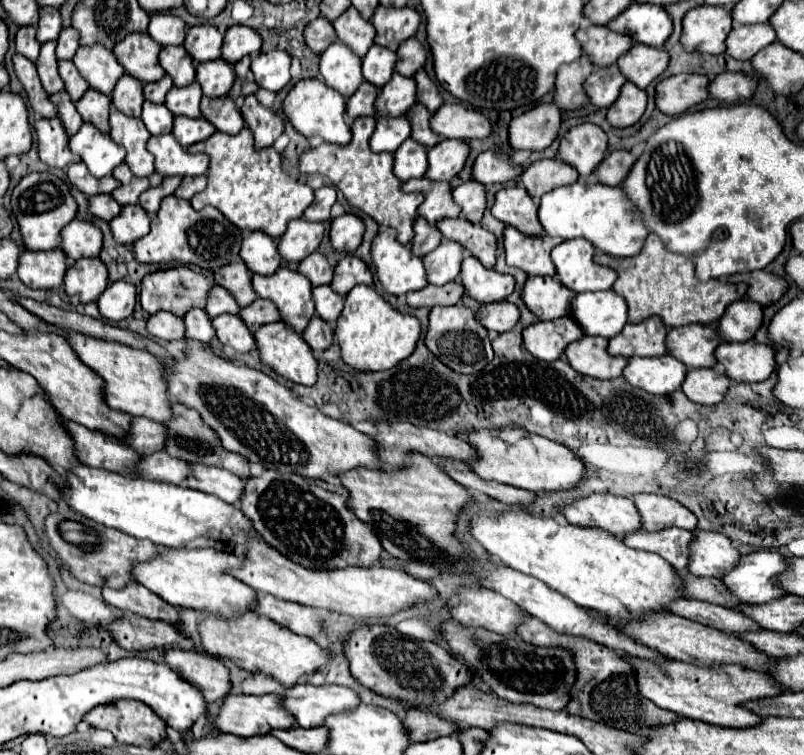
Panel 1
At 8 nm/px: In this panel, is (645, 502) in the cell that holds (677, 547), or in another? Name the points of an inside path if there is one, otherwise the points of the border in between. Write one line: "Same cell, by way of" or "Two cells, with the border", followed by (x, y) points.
Two cells, with the border (642, 528), (646, 529), (647, 531), (660, 531), (661, 529), (674, 527), (692, 531)

